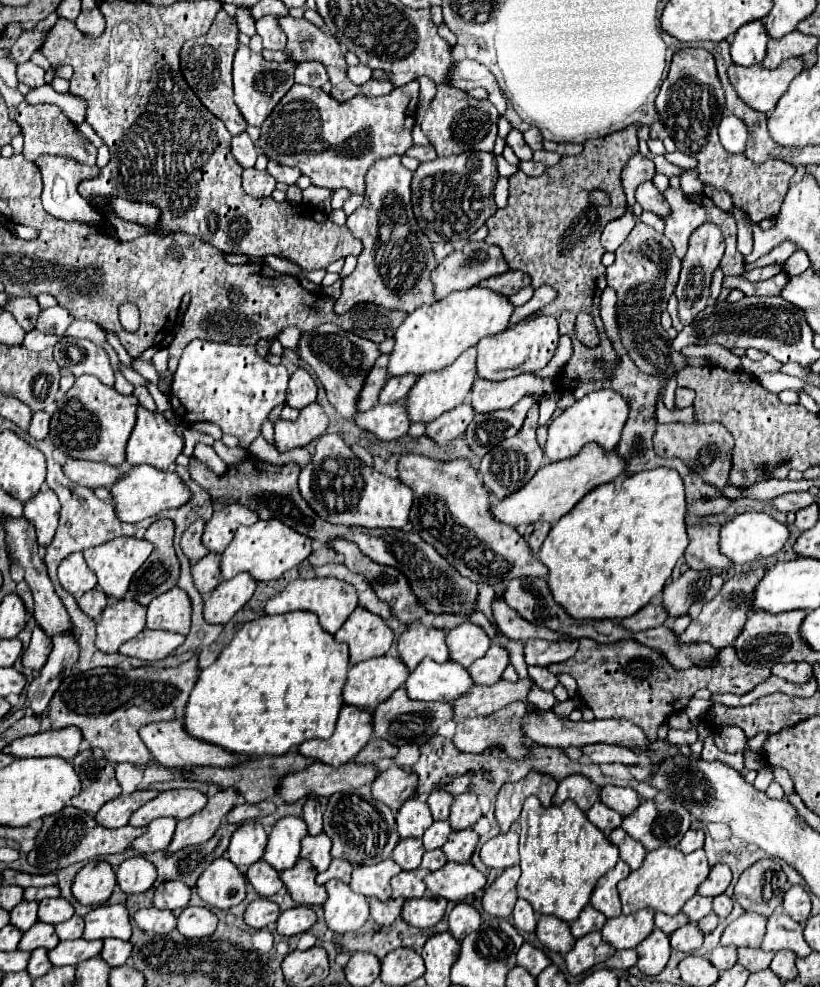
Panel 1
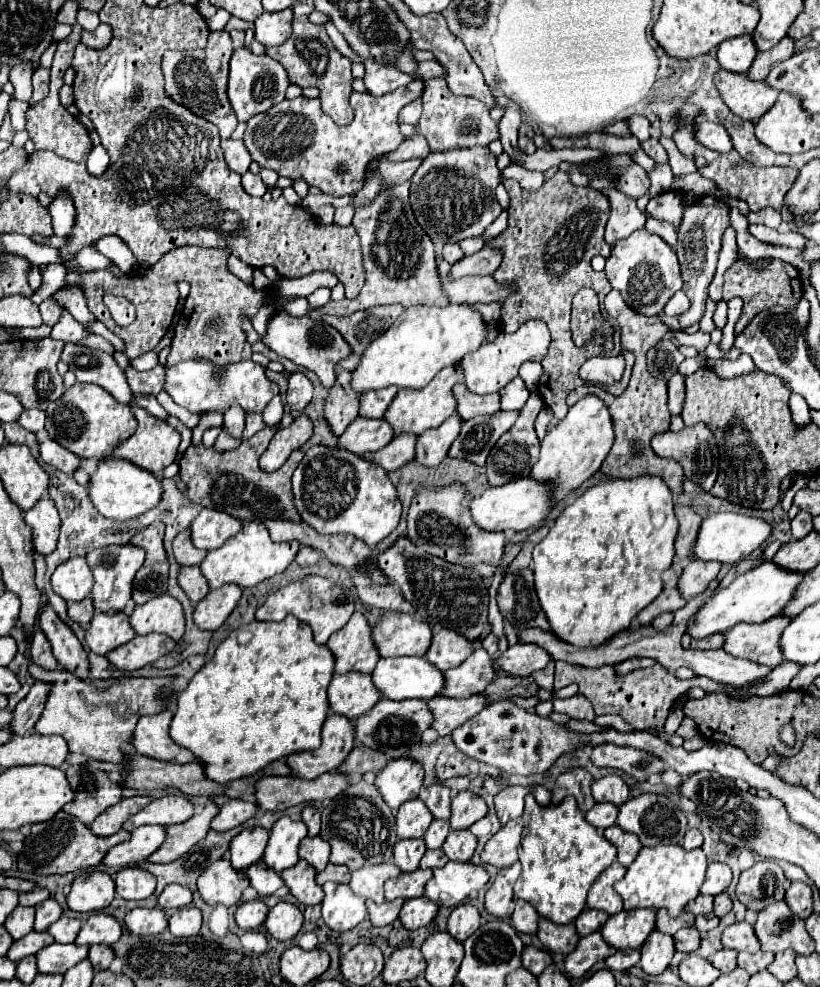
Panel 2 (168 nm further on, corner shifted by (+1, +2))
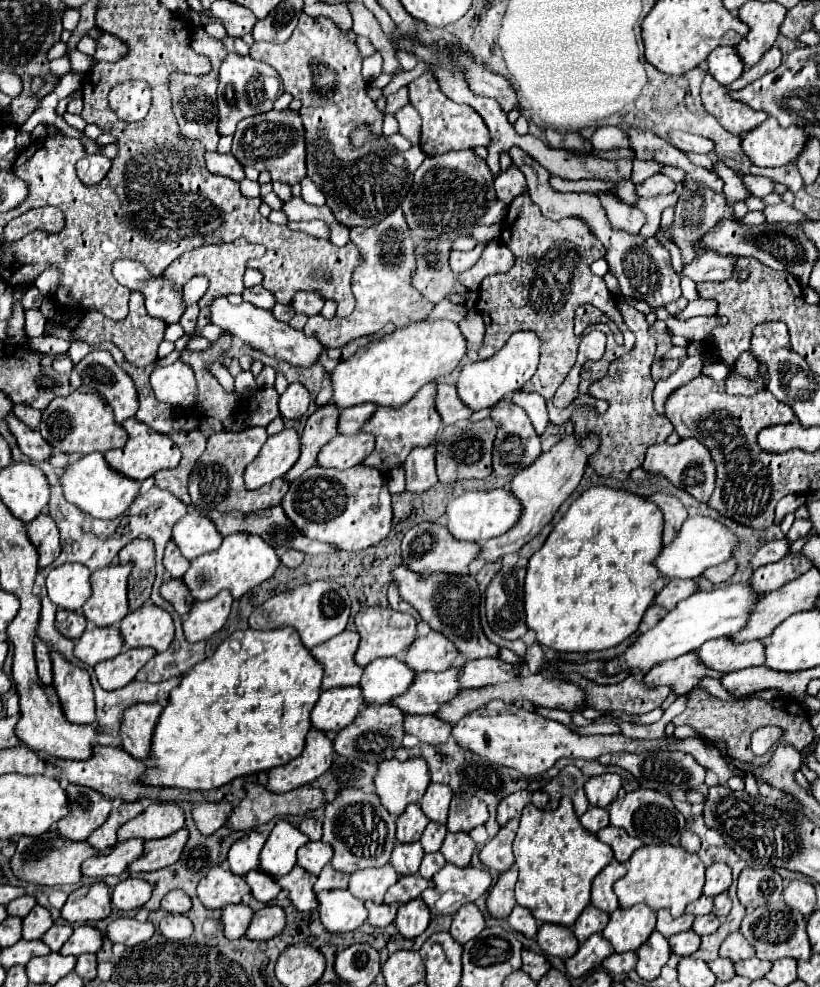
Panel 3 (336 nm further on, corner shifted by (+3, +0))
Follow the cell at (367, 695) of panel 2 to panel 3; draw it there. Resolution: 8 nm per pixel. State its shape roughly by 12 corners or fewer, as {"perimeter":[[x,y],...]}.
{"perimeter":[[361,688],[321,692],[311,726],[337,734],[363,708]]}

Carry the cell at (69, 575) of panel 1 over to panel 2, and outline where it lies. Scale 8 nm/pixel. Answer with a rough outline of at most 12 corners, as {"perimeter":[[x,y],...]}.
{"perimeter":[[83,556],[59,564],[53,590],[67,602],[91,594],[93,576]]}

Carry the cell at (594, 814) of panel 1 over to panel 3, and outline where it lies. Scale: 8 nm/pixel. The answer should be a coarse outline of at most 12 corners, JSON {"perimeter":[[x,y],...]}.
{"perimeter":[[591,806],[579,820],[595,834],[609,826],[605,808]]}

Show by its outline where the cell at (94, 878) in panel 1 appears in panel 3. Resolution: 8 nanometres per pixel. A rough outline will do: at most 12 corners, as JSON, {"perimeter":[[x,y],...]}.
{"perimeter":[[105,882],[69,894],[61,918],[97,922],[111,914]]}

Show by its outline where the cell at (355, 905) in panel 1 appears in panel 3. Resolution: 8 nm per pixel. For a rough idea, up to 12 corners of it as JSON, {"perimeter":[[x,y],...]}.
{"perimeter":[[349,890],[317,894],[329,932],[353,932],[367,920],[363,900]]}

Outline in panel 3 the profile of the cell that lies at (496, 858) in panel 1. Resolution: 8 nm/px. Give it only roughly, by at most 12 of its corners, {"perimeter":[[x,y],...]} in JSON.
{"perimeter":[[509,820],[489,840],[479,860],[483,866],[507,872],[513,864],[513,838],[519,820]]}

